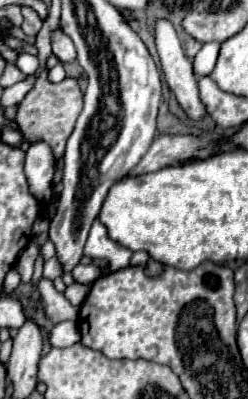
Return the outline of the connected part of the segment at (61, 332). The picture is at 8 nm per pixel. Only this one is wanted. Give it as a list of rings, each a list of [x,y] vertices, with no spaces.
[[[59,322],[53,330],[51,330],[51,346],[59,346],[59,348],[65,348],[65,346],[71,346],[75,342],[81,340],[81,334],[79,334],[79,328],[75,326],[75,322]]]

